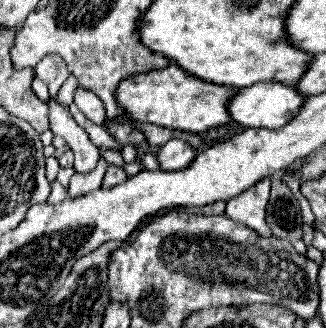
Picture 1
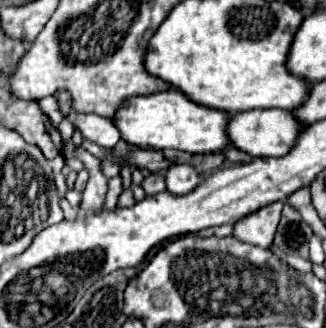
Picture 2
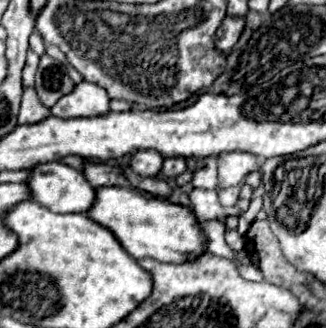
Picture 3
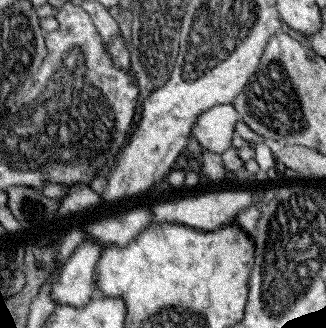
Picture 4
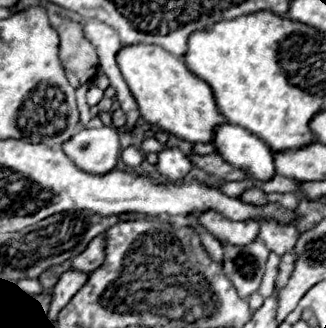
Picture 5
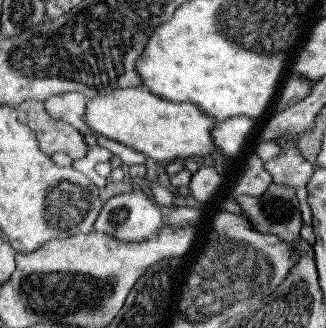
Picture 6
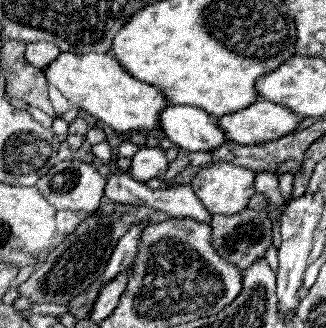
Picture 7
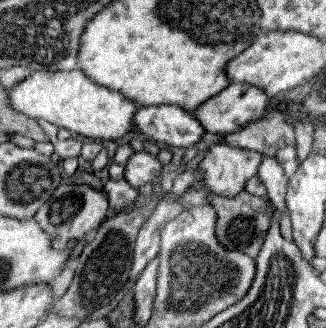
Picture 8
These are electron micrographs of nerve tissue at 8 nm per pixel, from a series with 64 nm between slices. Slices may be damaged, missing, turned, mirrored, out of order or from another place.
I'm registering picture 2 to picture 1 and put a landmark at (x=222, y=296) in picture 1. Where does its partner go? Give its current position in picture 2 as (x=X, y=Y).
(x=235, y=321)

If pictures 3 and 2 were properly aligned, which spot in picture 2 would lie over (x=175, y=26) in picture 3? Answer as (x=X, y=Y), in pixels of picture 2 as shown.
(x=187, y=320)

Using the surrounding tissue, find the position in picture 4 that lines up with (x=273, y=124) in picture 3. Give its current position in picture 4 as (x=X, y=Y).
(x=213, y=74)

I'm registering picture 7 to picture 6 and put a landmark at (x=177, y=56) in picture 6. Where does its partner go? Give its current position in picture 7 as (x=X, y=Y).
(x=167, y=40)

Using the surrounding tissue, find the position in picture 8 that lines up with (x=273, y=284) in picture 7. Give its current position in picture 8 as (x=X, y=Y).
(x=294, y=260)

